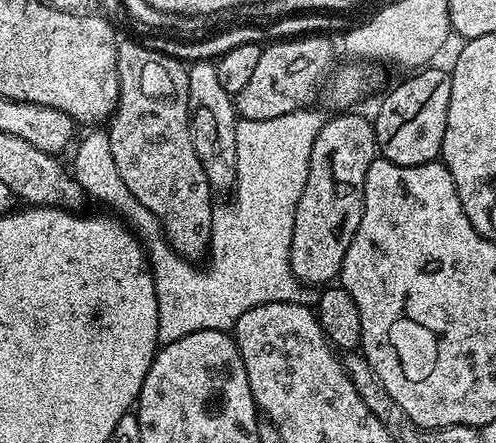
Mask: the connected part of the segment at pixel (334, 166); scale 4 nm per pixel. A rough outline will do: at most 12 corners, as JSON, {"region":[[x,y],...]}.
{"region":[[344,110],[314,138],[290,266],[328,286],[362,222],[378,156],[369,117]]}

